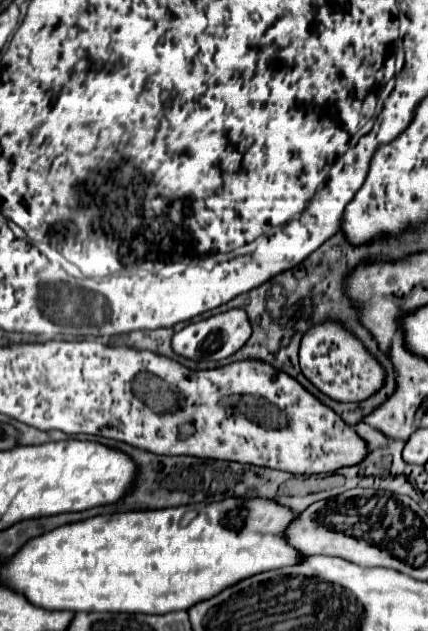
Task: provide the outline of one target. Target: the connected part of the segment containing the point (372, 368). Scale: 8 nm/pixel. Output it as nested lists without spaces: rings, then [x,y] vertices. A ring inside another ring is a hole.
[[[323,323],[317,325],[305,339],[301,341],[301,351],[299,351],[299,361],[301,361],[301,371],[303,375],[325,395],[337,401],[363,401],[377,387],[383,383],[383,369],[377,365],[377,361],[365,351],[361,341],[357,341],[351,333],[347,333],[341,325],[337,323]]]

